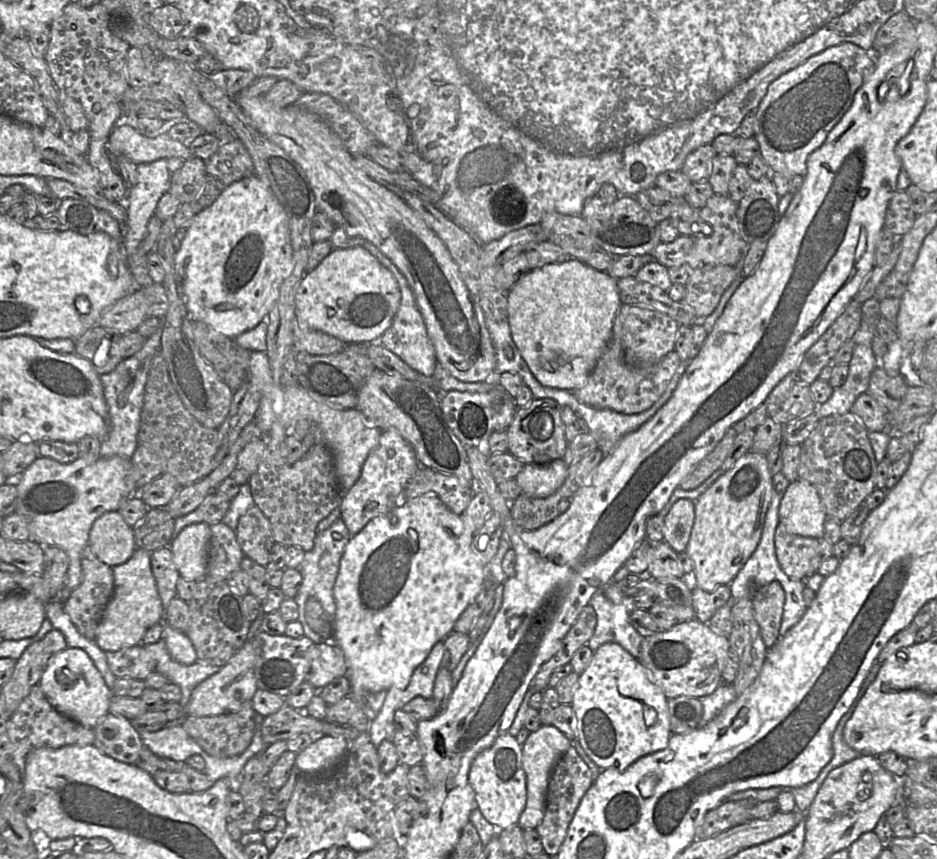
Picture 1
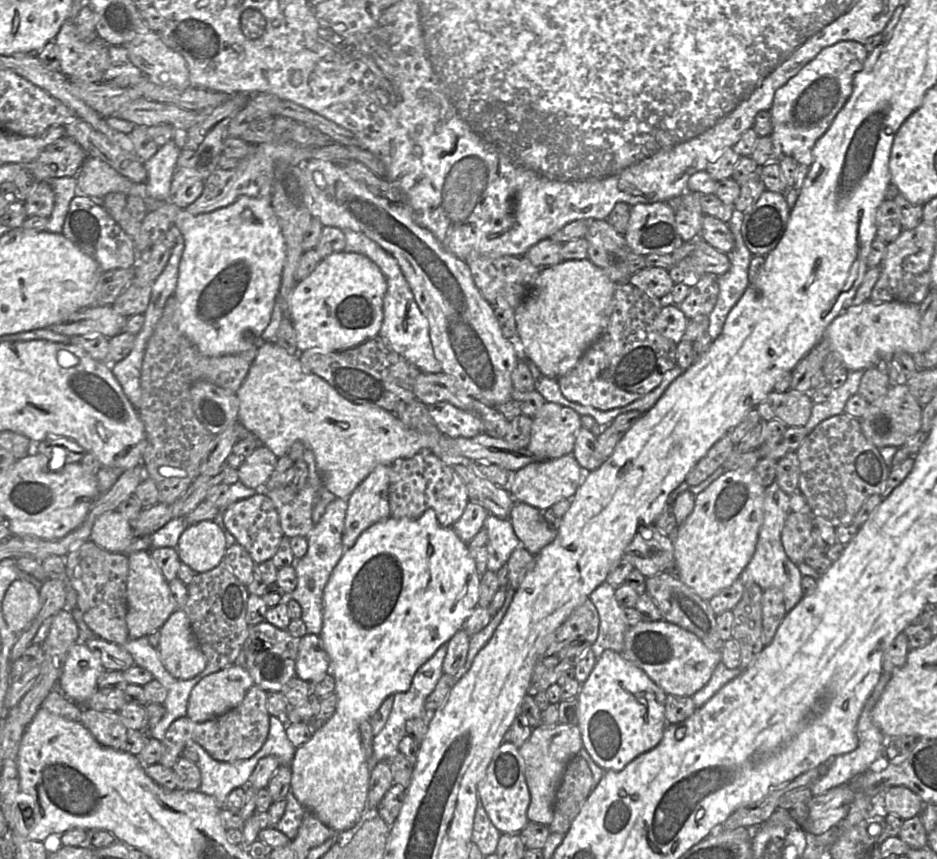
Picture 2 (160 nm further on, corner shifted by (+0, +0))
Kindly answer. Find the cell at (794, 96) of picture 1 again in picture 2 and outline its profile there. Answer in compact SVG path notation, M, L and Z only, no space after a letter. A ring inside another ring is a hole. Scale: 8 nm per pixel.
M840 41L824 48L798 74L780 87L770 108L770 135L781 155L790 156L799 164L811 166L813 148L826 133L853 92L854 77L860 72L869 53L856 41Z

